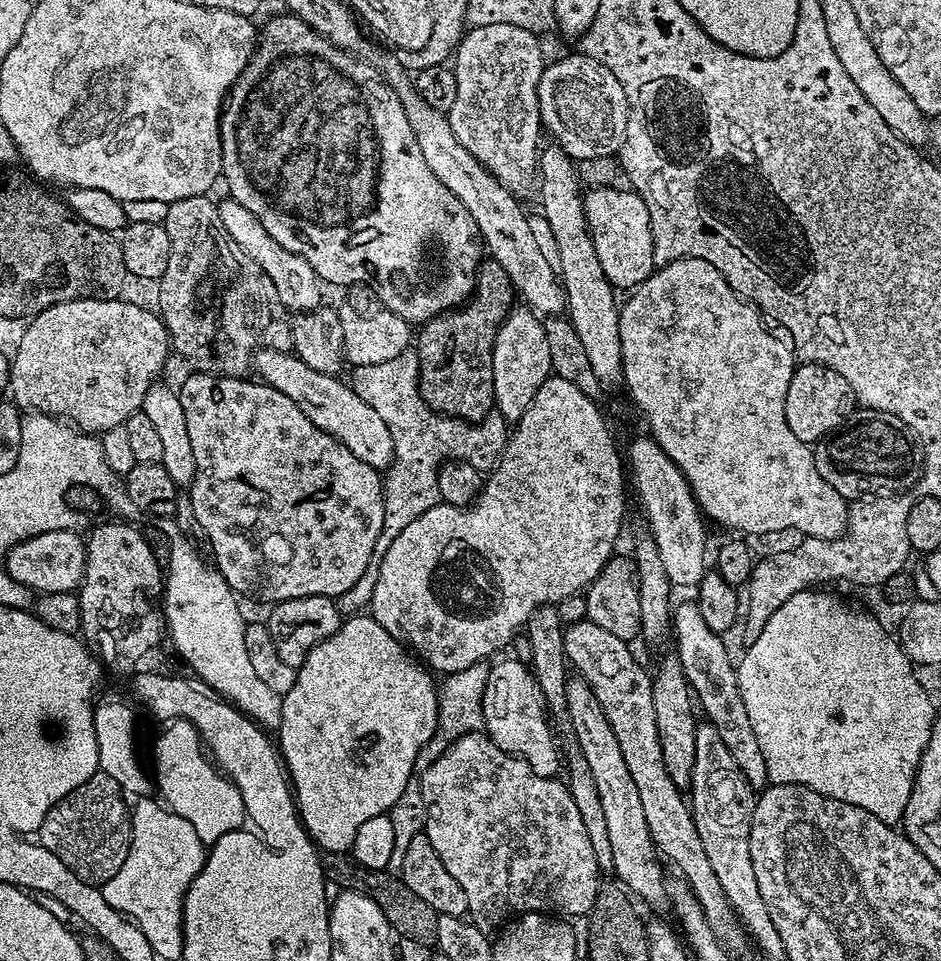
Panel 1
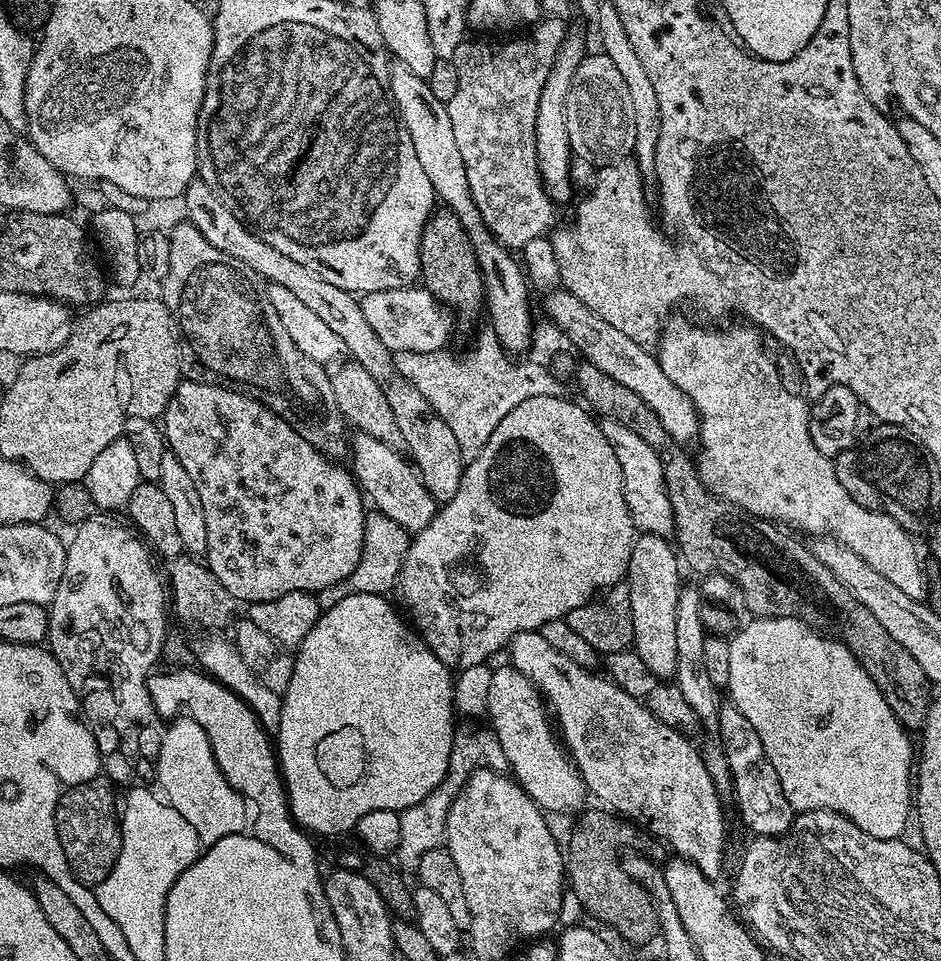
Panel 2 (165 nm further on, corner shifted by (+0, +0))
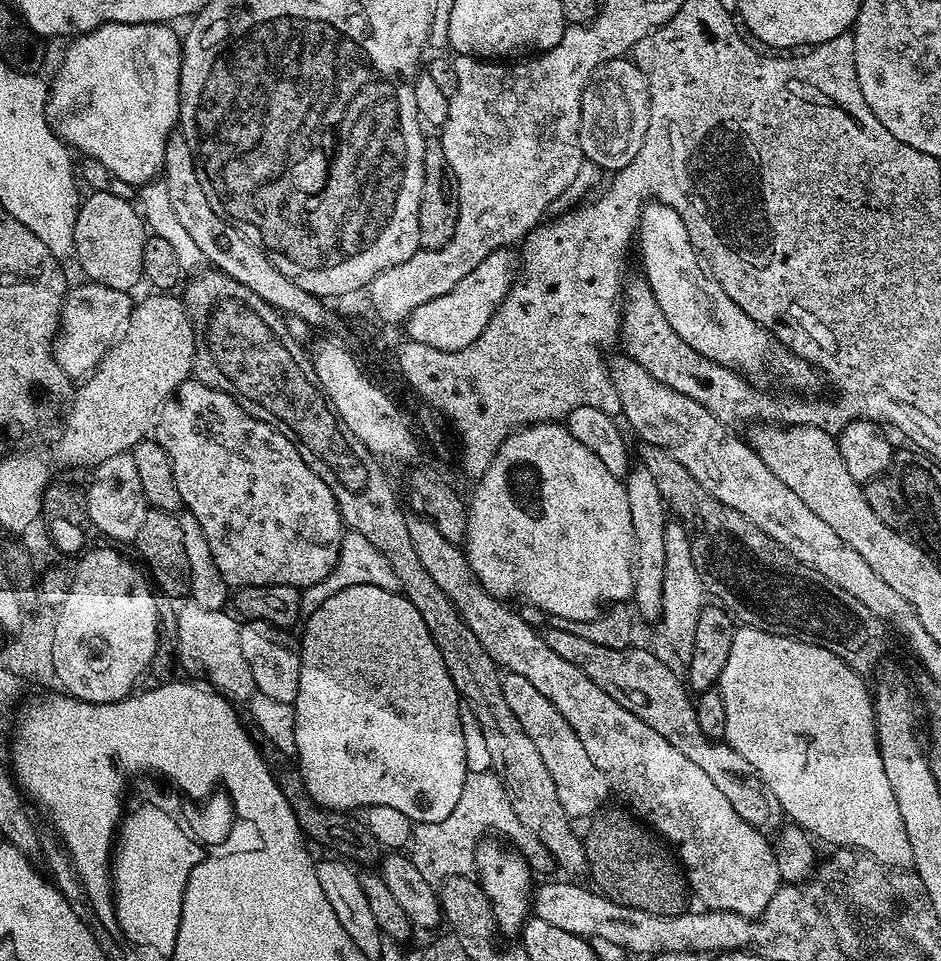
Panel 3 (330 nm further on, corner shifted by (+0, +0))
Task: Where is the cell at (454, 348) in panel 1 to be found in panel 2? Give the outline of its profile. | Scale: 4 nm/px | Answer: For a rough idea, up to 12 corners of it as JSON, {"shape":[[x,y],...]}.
{"shape":[[437,207],[420,235],[420,280],[457,317],[486,308],[468,232]]}

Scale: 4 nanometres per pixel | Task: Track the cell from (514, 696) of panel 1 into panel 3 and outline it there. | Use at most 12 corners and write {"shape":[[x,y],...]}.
{"shape":[[522,674],[502,694],[530,734],[558,802],[591,817],[610,796],[608,776],[570,722]]}

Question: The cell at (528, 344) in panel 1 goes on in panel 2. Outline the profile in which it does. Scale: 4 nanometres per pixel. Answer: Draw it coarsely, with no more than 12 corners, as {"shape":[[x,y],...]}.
{"shape":[[390,68],[392,102],[437,201],[468,232],[486,320],[509,354],[534,344],[530,281],[488,227],[448,105]]}

